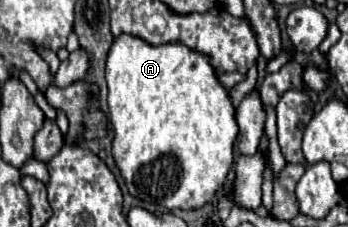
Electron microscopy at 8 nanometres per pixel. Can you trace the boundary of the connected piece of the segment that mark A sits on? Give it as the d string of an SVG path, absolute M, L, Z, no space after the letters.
M135 35L115 37L107 55L109 121L113 127L113 157L133 197L167 209L197 209L213 201L233 167L233 147L239 127L227 87L221 85L209 55L183 43L151 45Z

